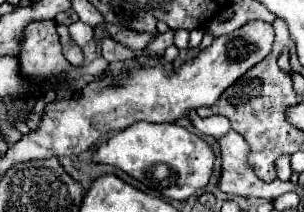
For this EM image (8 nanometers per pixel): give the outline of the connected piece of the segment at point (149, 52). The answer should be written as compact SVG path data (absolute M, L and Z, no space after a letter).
M169 29L166 33L159 34L146 47L144 54L146 54L146 56L164 56L167 47L173 45L174 34L176 34L176 30L173 29Z

